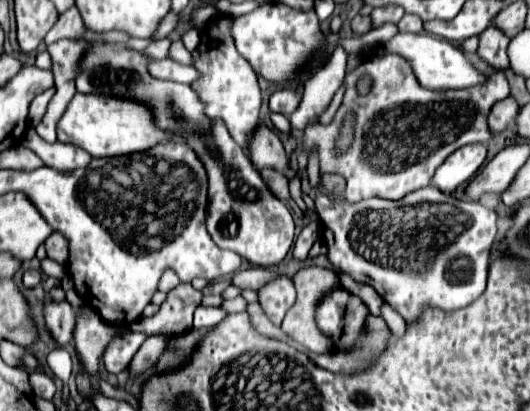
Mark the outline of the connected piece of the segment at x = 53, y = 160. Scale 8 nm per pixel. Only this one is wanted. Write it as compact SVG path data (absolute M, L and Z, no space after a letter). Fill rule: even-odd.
M32 126L22 138L22 146L30 148L32 152L36 152L46 166L56 168L56 170L84 168L92 160L92 156L88 156L88 152L84 152L82 148L76 148L76 146L70 146L70 144L62 144L62 142L48 144L48 142L40 140L40 136L36 134Z

